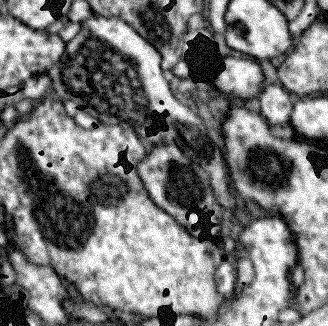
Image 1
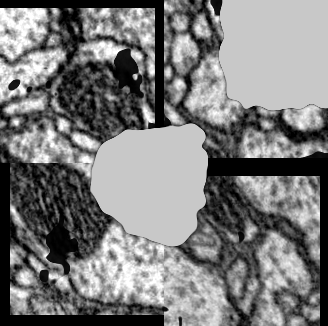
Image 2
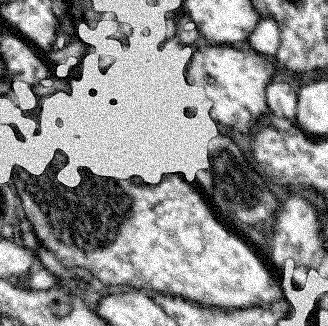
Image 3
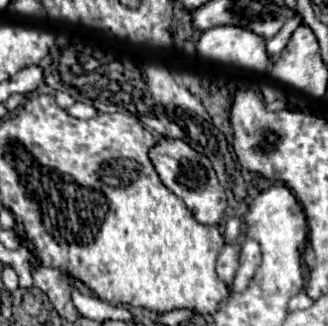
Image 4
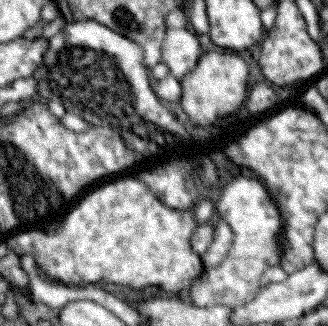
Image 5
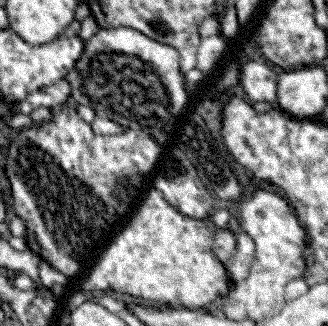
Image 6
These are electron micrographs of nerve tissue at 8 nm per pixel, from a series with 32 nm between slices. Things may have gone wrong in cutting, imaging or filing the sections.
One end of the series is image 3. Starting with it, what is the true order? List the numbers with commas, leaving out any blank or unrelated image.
3, 2, 6, 5, 4, 1

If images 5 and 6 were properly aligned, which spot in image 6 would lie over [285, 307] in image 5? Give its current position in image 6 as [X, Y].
[307, 321]

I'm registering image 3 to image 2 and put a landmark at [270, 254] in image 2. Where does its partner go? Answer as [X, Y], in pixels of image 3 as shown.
[284, 228]

